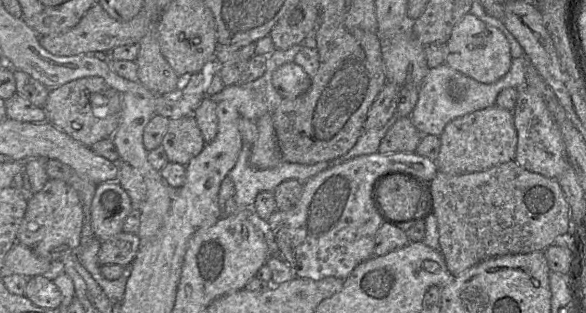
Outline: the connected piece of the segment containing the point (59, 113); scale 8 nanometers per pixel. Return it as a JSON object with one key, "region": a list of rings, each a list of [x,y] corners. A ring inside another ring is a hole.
{"region":[[[84,77],[70,81],[56,89],[49,89],[43,106],[46,120],[69,135],[74,140],[91,147],[94,143],[111,138],[117,130],[122,116],[122,102],[119,92],[100,77]],[[99,93],[109,99],[108,114],[97,118],[92,113],[91,94]]]}

